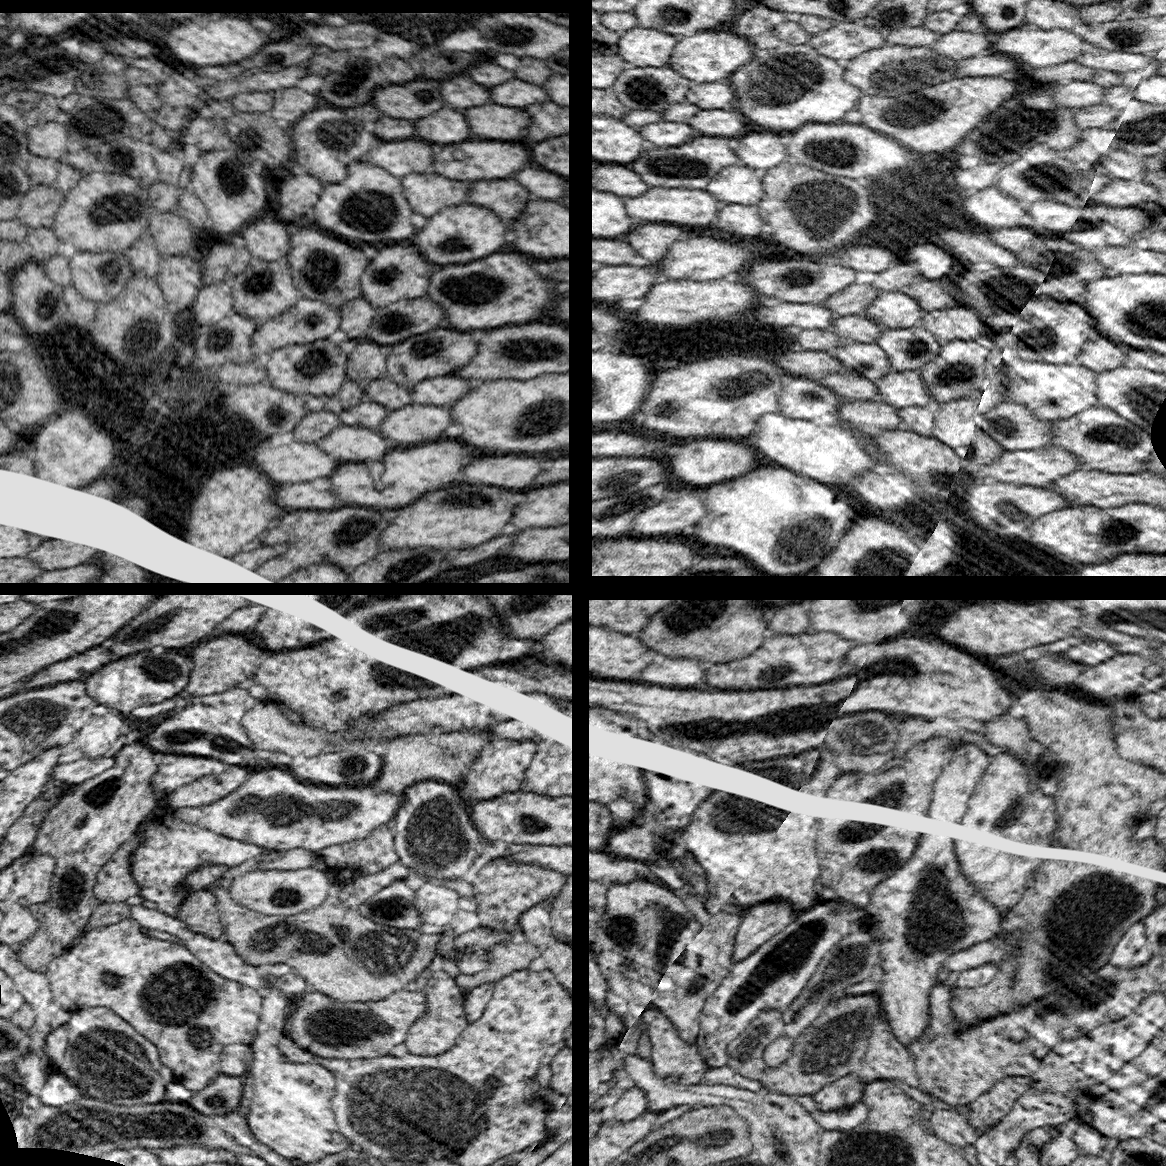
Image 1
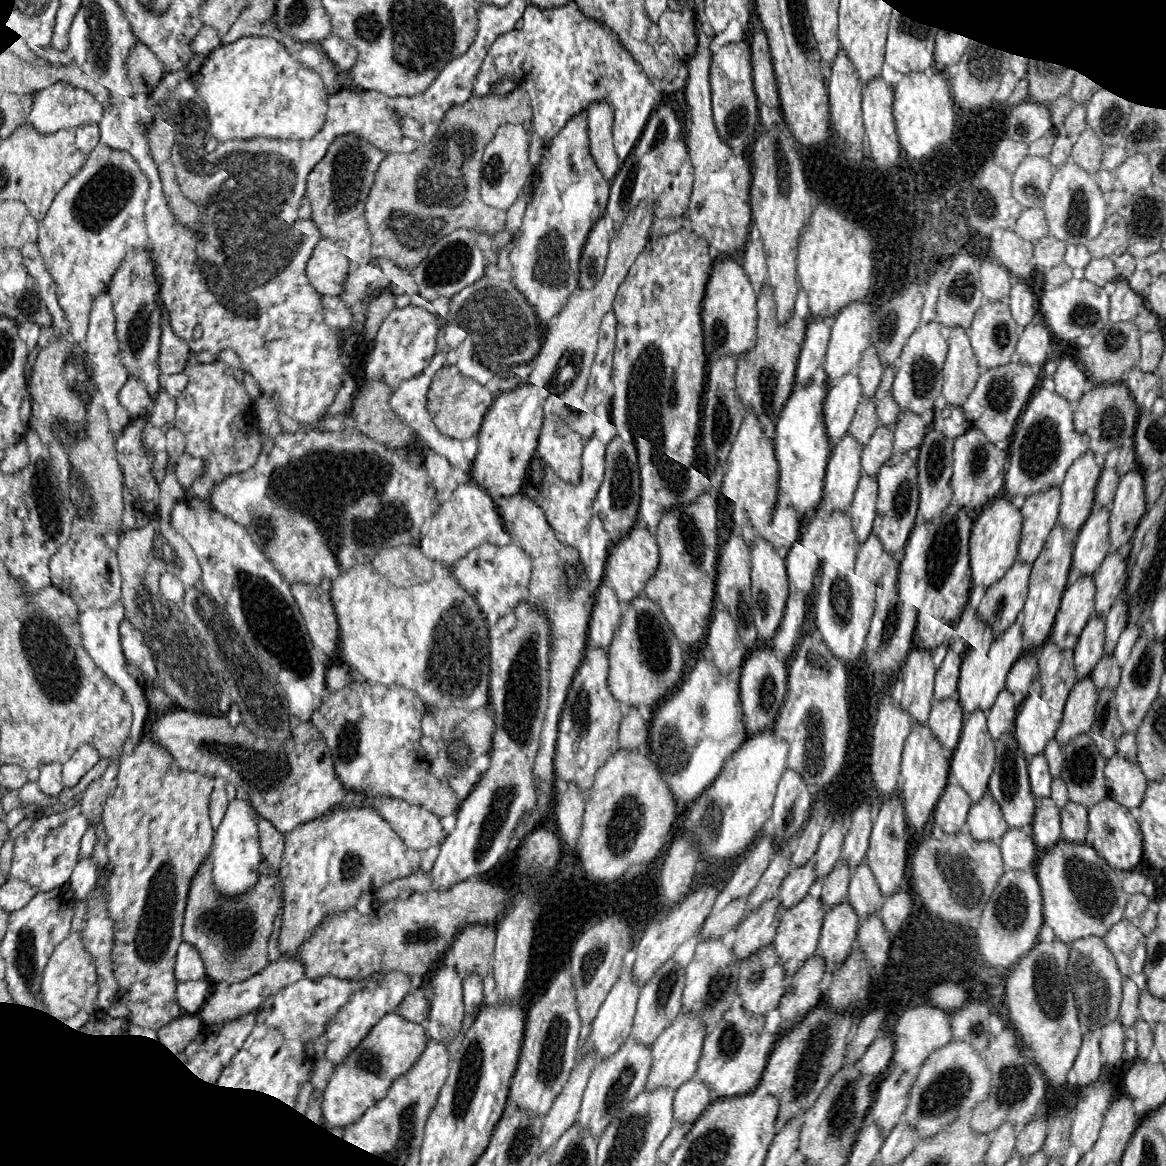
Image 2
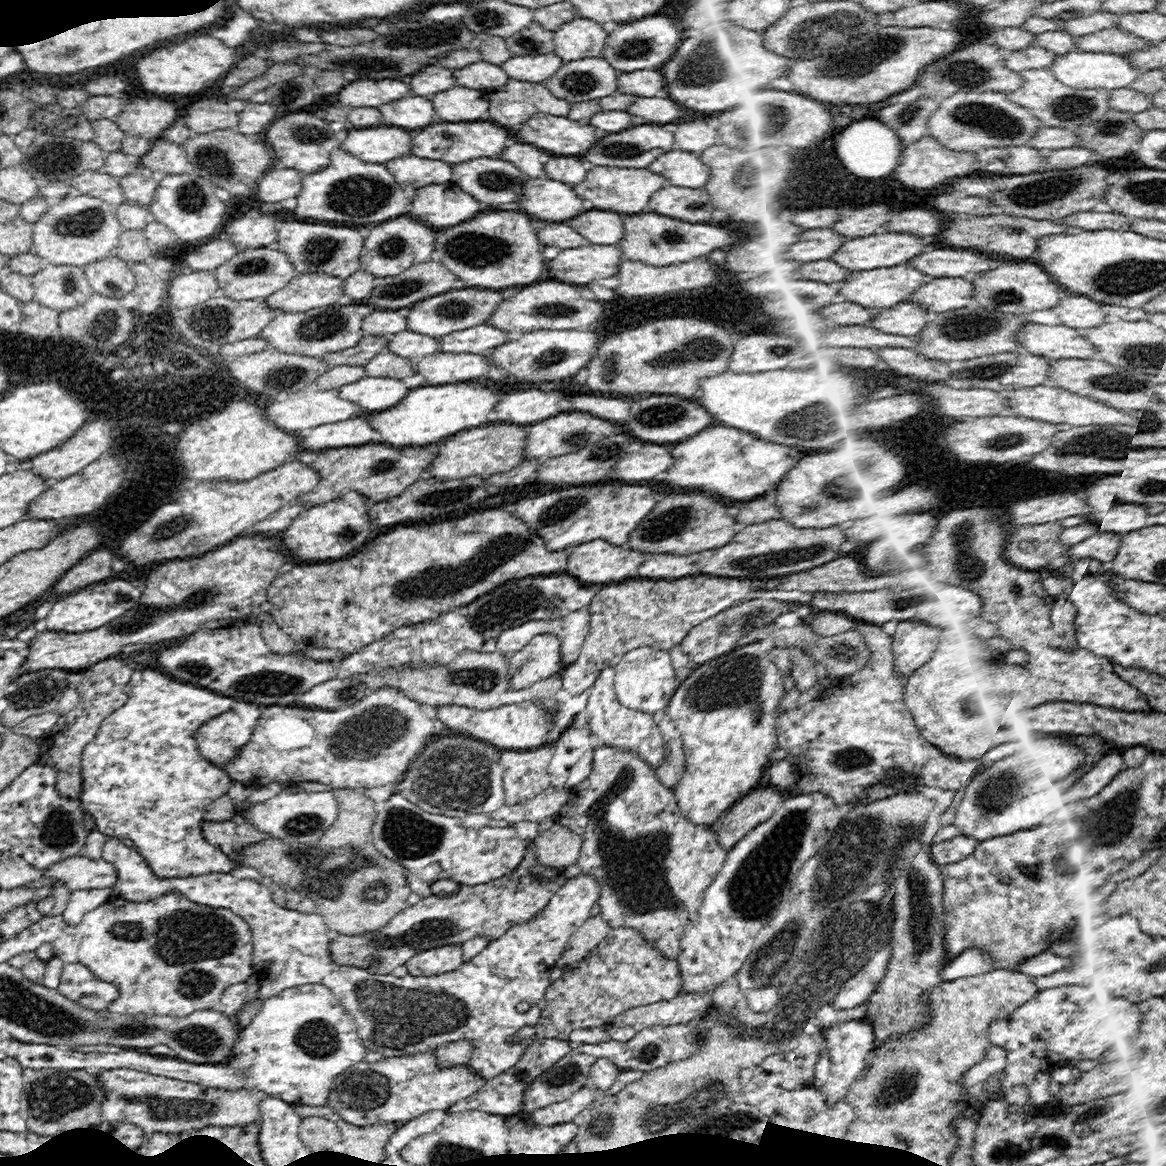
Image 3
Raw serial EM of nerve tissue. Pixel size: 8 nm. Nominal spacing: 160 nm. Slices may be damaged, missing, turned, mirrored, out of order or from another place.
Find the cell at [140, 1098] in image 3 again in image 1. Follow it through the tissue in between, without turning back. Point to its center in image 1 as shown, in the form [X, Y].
[182, 1157]

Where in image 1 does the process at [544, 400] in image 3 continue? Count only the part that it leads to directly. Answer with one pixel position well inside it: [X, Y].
[516, 472]

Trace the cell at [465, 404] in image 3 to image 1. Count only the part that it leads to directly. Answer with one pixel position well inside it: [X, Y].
[403, 476]

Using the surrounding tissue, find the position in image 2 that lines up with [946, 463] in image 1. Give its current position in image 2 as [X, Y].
[688, 928]

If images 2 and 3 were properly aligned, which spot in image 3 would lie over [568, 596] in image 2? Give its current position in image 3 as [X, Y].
[646, 606]

